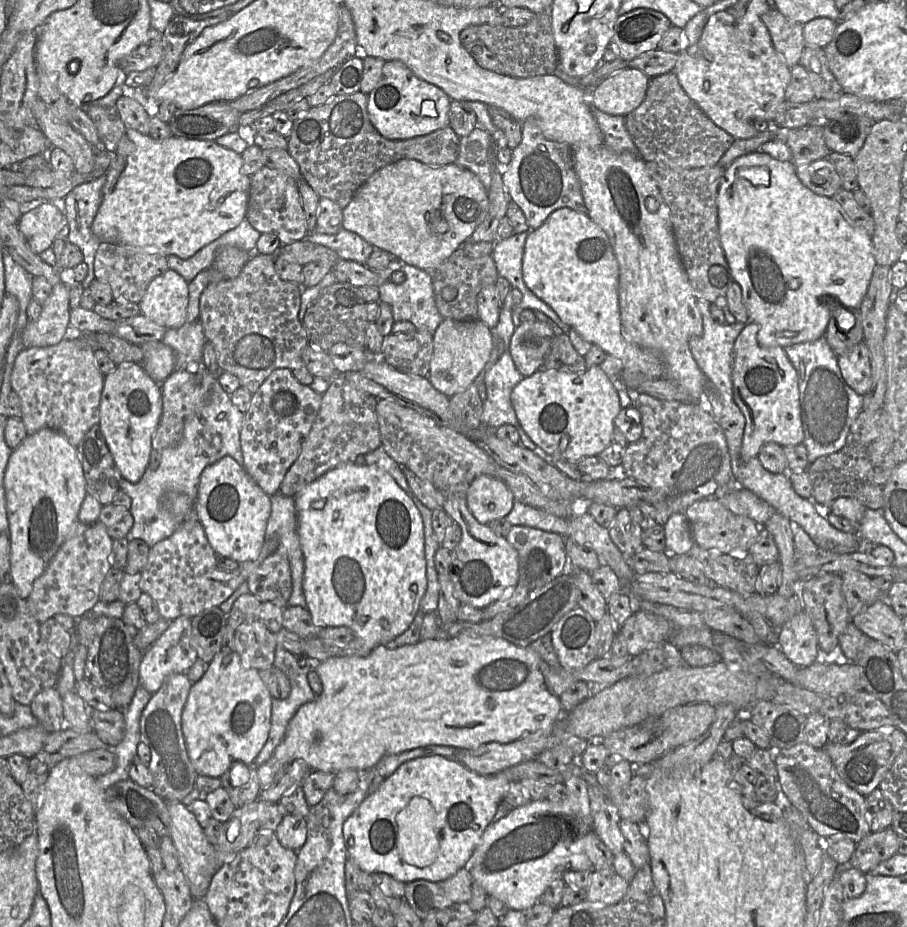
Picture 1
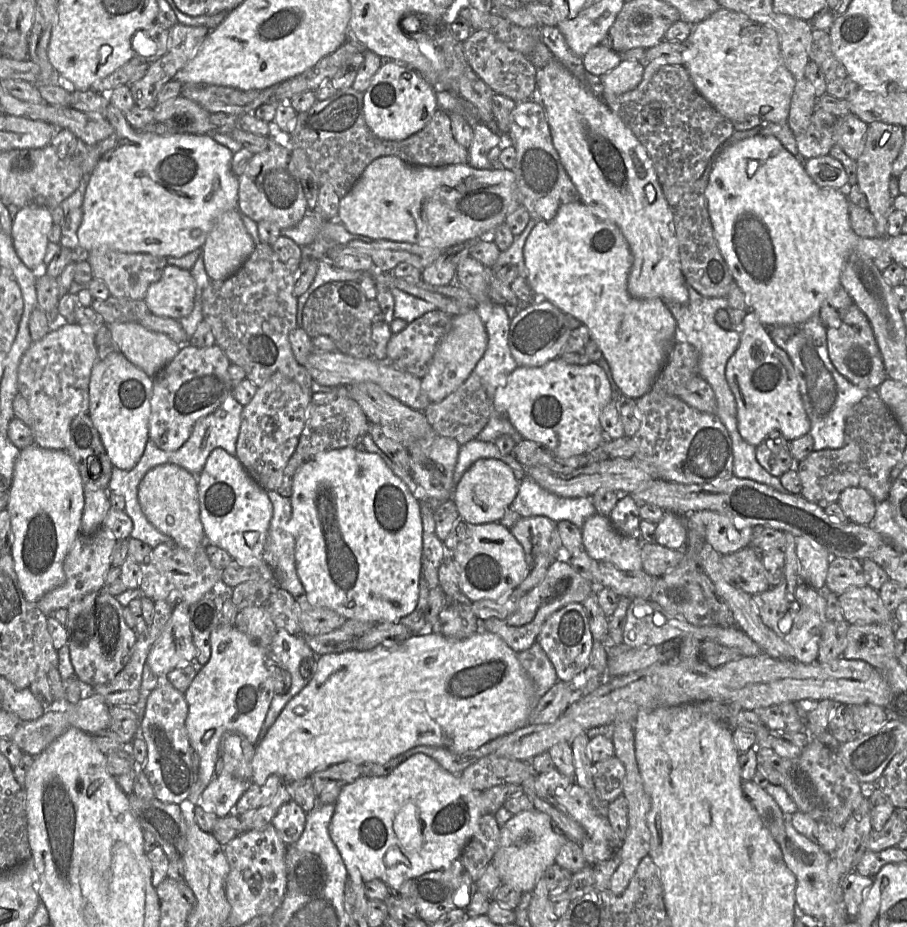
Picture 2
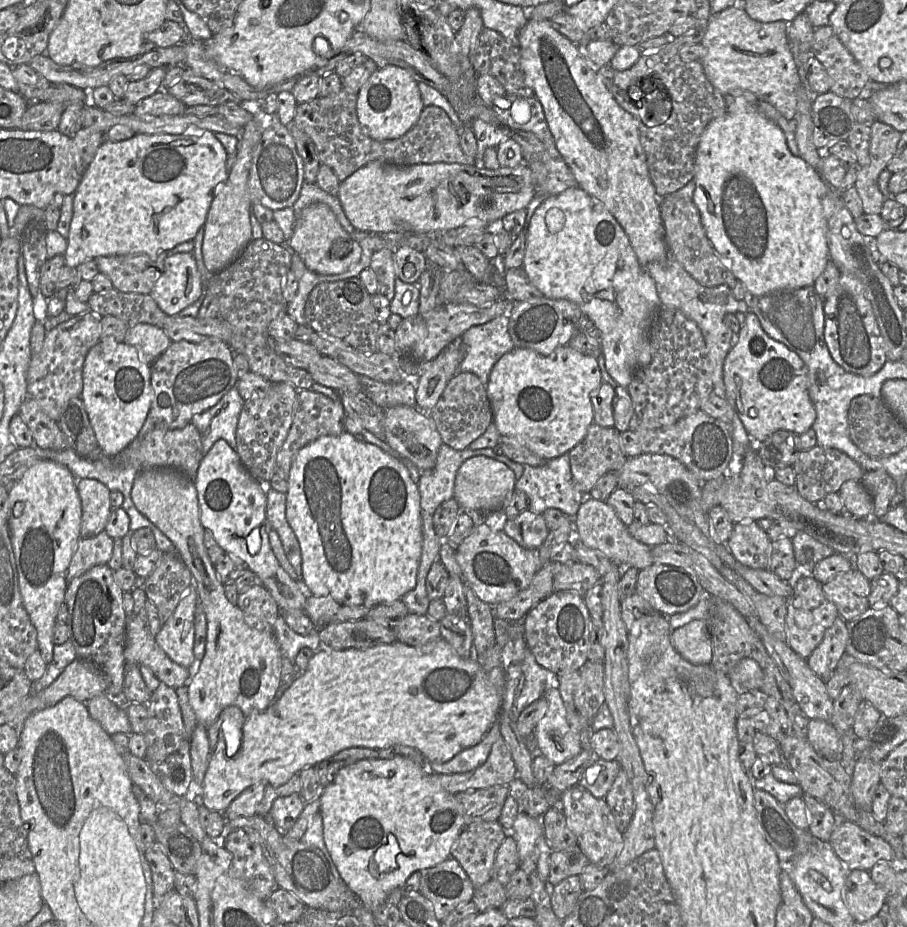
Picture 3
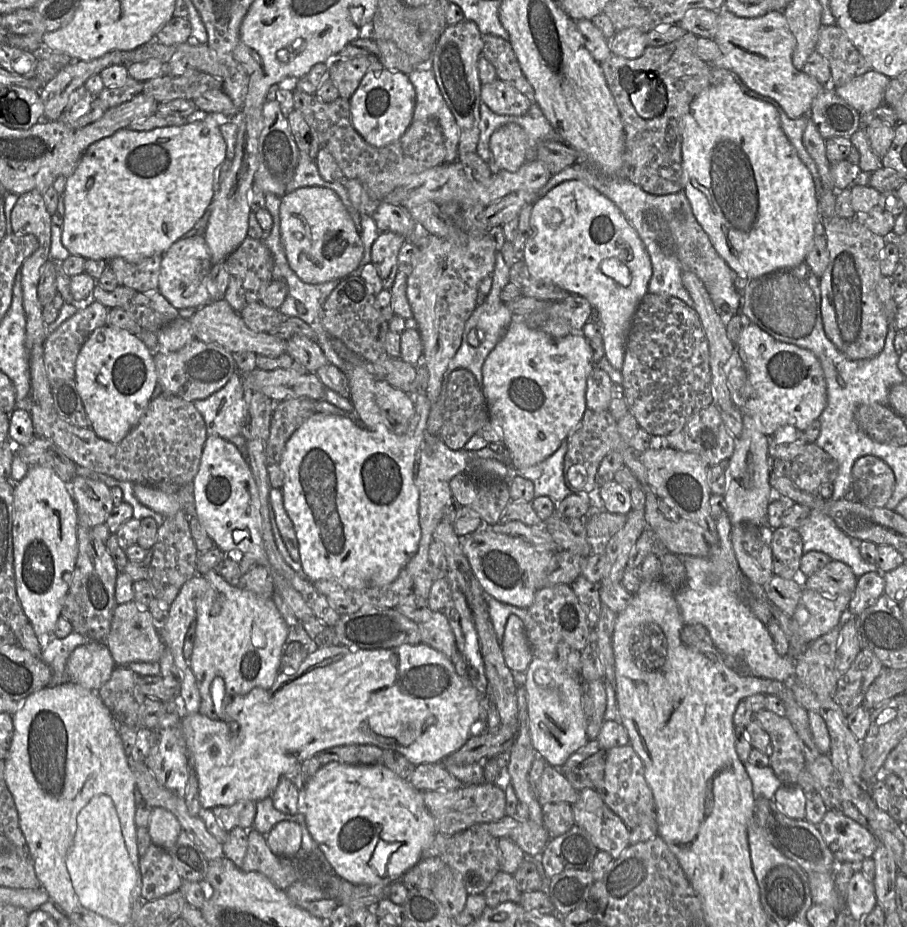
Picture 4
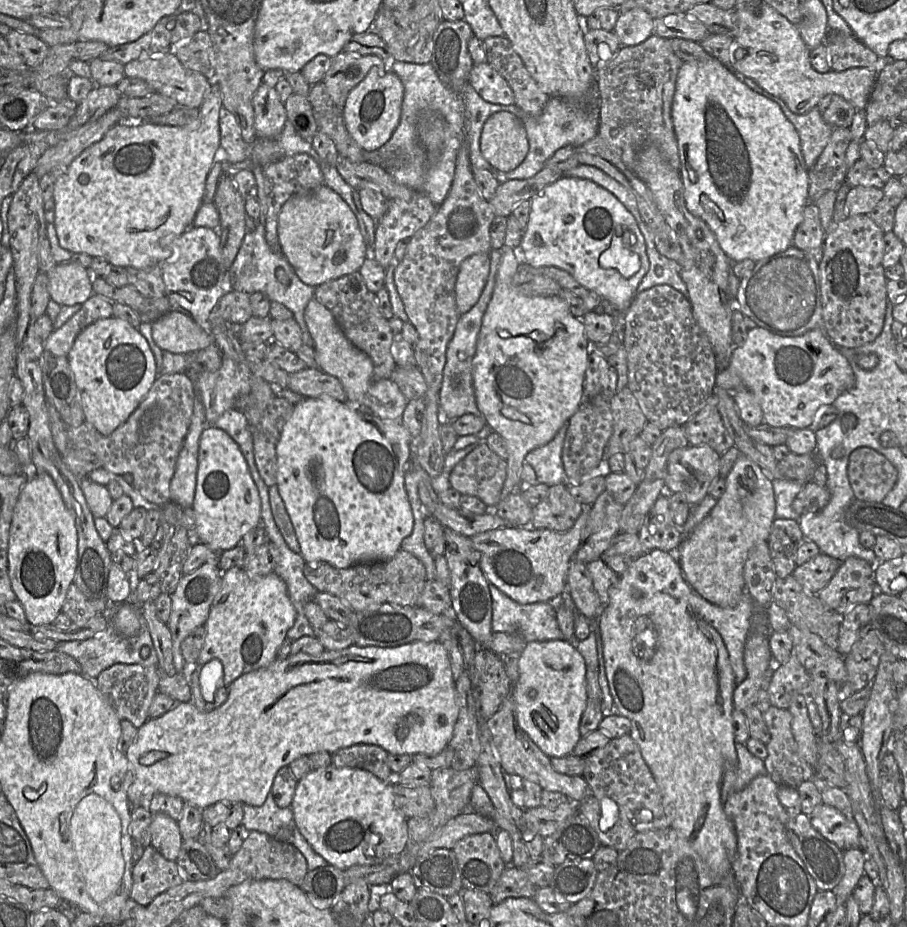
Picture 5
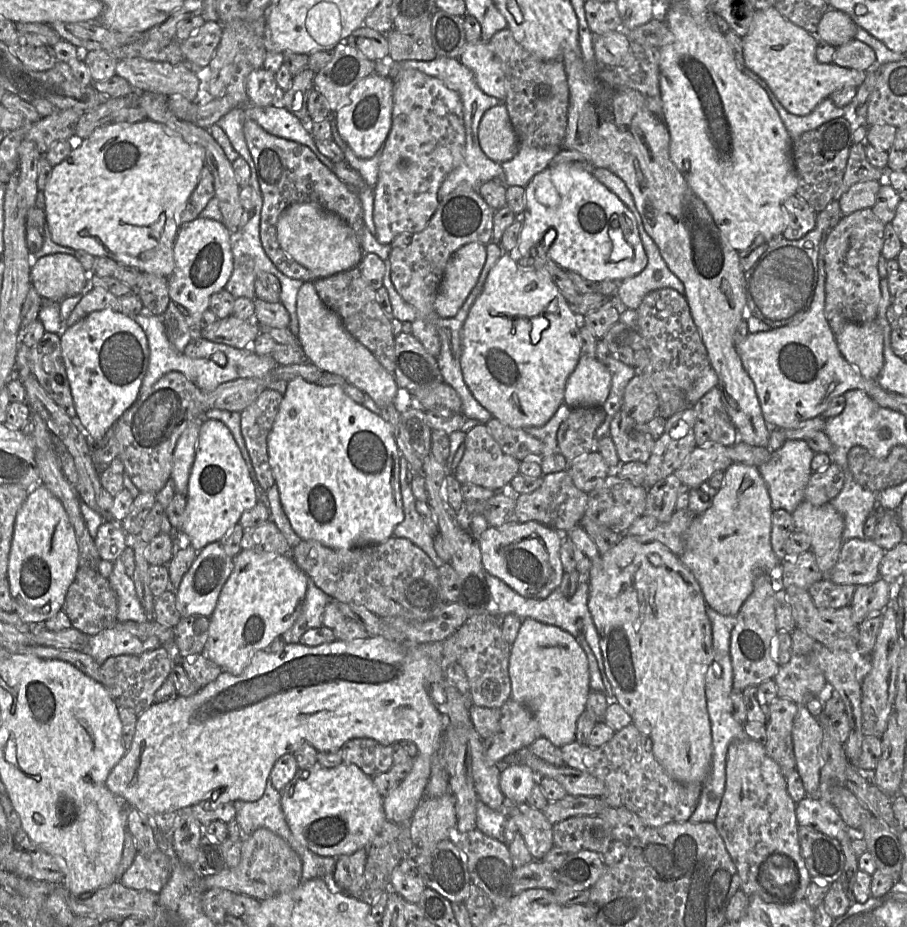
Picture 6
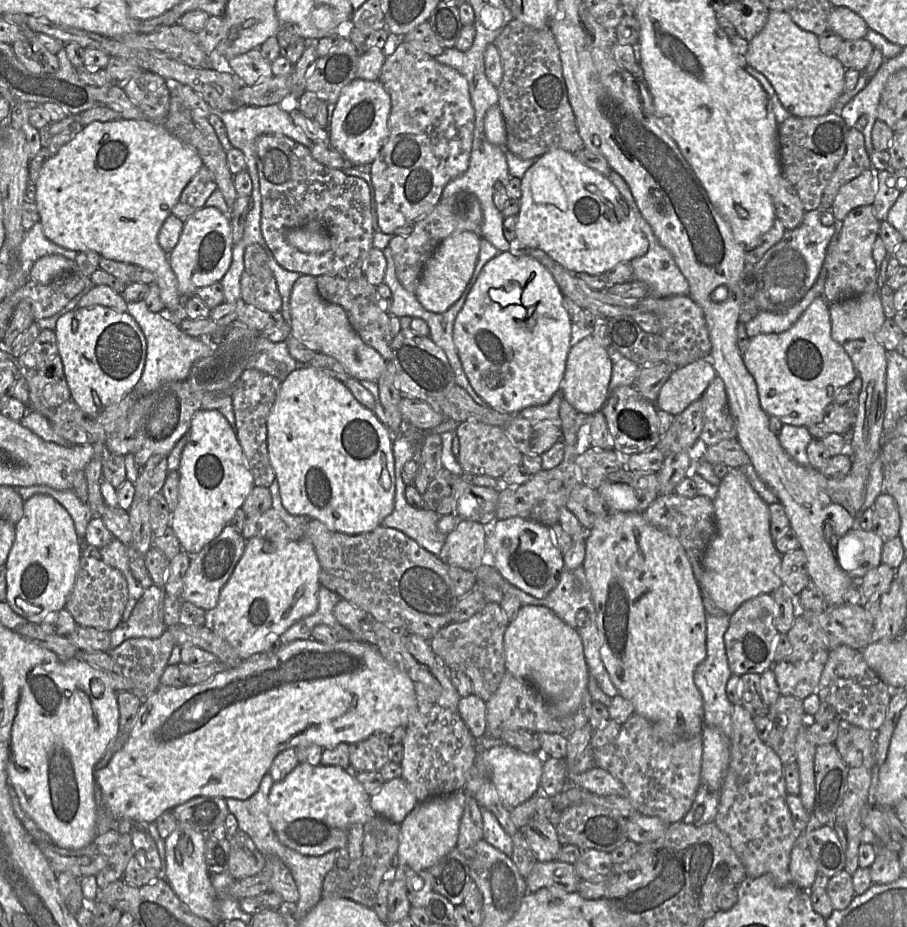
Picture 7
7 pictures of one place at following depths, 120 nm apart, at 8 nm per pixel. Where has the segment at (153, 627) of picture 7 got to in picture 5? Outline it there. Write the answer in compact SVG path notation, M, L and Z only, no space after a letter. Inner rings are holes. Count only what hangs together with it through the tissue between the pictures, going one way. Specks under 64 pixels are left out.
M112 626L86 640L60 641L56 650L76 659L88 678L97 679L103 670L116 663L158 666L157 653L151 653L151 645L144 645L139 652L131 650L130 639L123 639Z

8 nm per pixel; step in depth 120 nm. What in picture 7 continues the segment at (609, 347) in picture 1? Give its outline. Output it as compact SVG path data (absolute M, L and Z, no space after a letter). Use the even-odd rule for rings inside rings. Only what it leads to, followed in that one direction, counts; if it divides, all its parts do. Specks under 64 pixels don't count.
M554 149L536 159L521 179L519 205L518 250L543 250L569 272L590 275L609 272L618 263L631 262L648 251L648 240L619 190L607 176L584 165L571 152Z

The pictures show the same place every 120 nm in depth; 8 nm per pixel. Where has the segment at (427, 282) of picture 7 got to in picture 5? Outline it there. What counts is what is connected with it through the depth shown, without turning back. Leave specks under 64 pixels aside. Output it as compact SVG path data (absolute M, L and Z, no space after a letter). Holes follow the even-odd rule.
M478 253L462 261L456 279L456 306L460 315L468 312L479 300L490 270L489 253Z

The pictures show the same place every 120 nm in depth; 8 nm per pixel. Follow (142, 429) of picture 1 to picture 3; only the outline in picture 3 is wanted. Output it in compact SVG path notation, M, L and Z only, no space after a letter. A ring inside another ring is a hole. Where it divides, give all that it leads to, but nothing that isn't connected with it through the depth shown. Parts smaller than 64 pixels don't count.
M106 337L93 346L86 355L83 371L81 399L93 427L97 442L106 456L114 457L127 448L138 436L150 411L153 390L151 365L143 360L138 349L127 343Z

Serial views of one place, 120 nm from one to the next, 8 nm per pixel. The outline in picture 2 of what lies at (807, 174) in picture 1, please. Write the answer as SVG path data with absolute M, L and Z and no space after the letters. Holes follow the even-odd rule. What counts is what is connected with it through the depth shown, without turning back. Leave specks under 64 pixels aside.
M830 155L801 160L809 177L822 188L845 190L848 177L840 161Z

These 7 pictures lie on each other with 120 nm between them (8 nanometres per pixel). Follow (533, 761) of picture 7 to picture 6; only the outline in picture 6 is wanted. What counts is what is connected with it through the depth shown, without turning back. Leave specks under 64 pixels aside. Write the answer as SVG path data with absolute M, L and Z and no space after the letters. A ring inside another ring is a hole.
M517 762L500 770L499 788L506 800L515 804L526 803L539 777L526 764Z

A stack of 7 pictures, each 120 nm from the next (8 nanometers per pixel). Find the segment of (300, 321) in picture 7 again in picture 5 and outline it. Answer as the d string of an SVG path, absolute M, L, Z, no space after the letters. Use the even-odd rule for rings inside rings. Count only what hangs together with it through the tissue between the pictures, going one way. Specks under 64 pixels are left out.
M314 297L308 302L304 317L314 341L319 369L340 381L351 408L362 414L374 414L382 420L400 420L408 400L389 378L372 381L371 358L347 339L332 313Z

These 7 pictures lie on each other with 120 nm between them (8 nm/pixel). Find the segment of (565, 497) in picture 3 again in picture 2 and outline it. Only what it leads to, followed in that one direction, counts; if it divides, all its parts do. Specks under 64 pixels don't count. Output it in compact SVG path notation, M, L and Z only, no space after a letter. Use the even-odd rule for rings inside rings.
M531 477L519 481L518 493L510 508L521 517L545 516L555 523L567 520L582 528L596 512L592 497L564 498L553 494Z

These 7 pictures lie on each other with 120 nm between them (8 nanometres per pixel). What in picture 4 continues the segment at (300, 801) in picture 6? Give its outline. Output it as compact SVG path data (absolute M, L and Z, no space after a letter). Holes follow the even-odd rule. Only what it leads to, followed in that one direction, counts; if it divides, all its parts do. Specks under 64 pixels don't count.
M330 762L322 765L302 791L302 809L307 828L337 875L358 885L388 886L422 858L422 851L436 833L434 819L424 804L422 792L384 764L353 765Z

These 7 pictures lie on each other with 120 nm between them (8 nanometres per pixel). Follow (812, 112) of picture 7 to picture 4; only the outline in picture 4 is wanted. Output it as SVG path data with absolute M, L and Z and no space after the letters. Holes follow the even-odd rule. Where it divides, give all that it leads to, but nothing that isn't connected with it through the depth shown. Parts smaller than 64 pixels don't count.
M722 9L719 11L719 25L714 41L719 46L720 56L709 64L736 73L750 89L776 100L791 119L808 115L813 100L826 88L816 78L794 67L792 55L796 39L782 11L770 11L760 17L744 18ZM870 69L833 90L860 114L864 114L883 105L889 81L890 78L884 74Z

